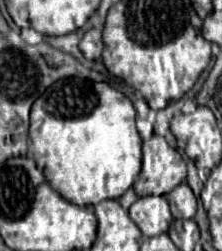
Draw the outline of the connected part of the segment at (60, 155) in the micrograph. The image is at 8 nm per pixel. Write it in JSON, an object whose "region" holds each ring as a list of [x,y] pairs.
{"region":[[[65,78],[49,86],[47,92],[33,102],[29,136],[35,150],[43,152],[43,172],[49,186],[77,206],[95,206],[103,200],[121,198],[135,182],[142,167],[142,140],[135,128],[135,108],[125,94],[117,92],[107,82]]]}

